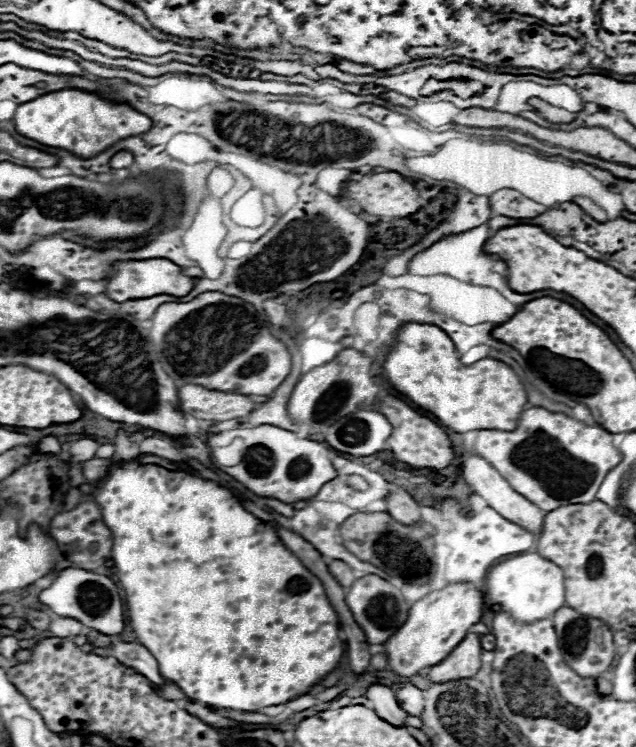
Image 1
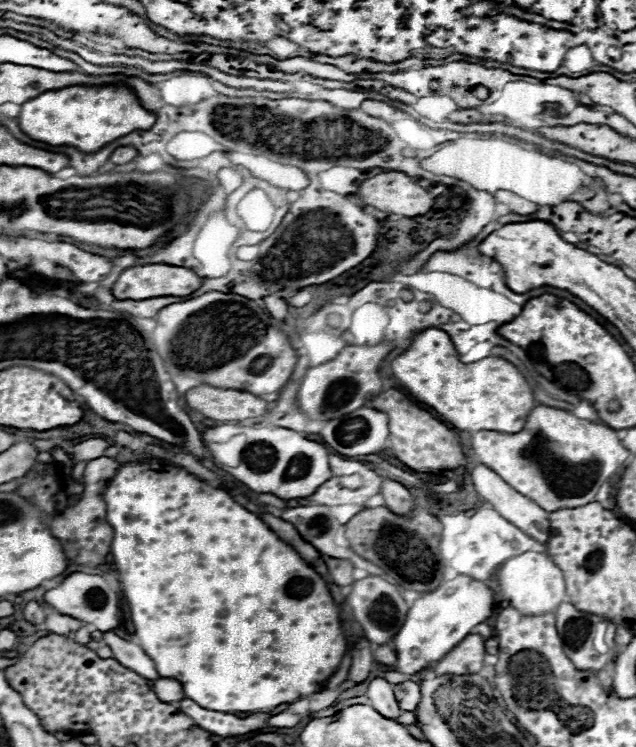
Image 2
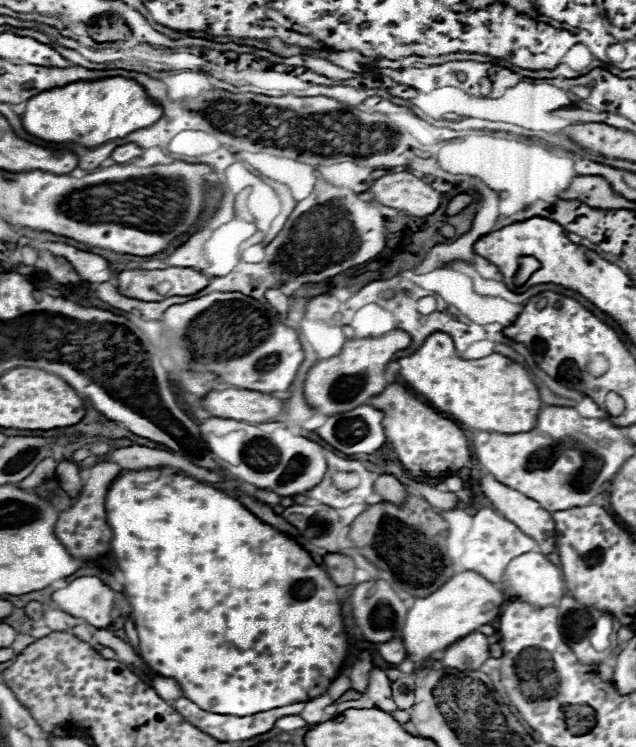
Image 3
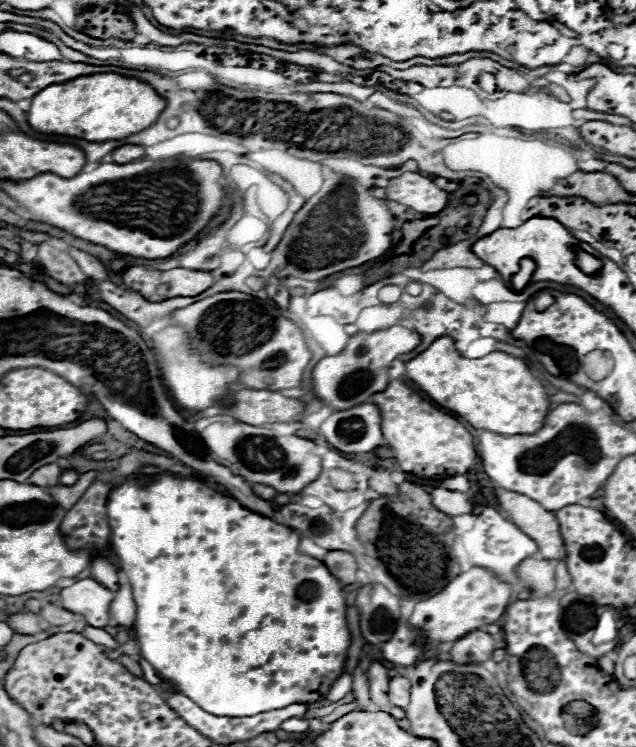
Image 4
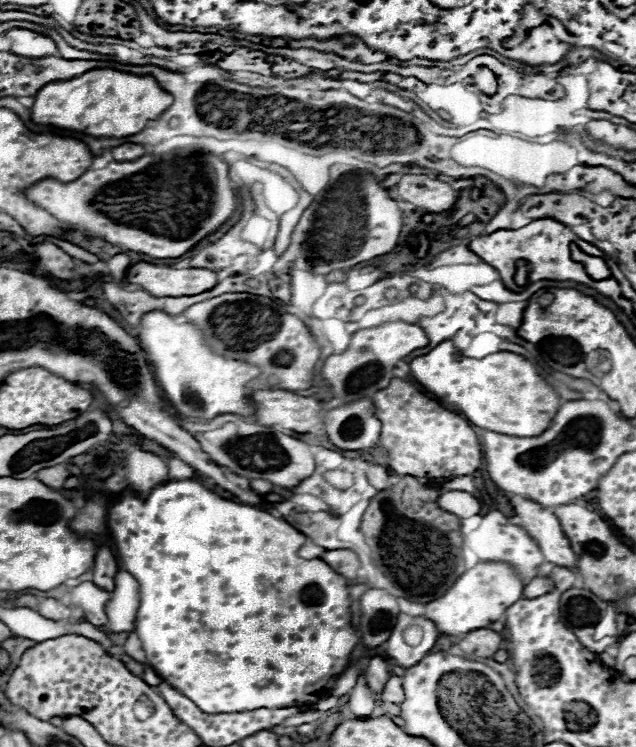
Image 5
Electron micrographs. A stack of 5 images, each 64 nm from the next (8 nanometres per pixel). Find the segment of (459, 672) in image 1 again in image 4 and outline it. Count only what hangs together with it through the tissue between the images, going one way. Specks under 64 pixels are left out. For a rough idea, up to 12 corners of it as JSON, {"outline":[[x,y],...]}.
{"outline":[[470,632],[454,642],[448,660],[480,664],[492,658],[494,640],[486,632]]}

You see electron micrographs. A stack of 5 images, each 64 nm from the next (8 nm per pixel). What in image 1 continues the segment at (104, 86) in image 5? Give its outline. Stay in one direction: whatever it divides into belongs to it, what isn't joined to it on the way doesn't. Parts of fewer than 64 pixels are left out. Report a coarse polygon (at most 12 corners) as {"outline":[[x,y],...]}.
{"outline":[[84,90],[24,102],[18,134],[92,158],[152,128]]}

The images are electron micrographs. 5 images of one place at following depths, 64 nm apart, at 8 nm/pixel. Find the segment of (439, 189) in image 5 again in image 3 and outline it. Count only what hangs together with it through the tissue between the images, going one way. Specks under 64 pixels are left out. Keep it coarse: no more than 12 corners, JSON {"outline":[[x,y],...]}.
{"outline":[[410,172],[372,182],[376,202],[408,216],[432,214],[442,194]]}

